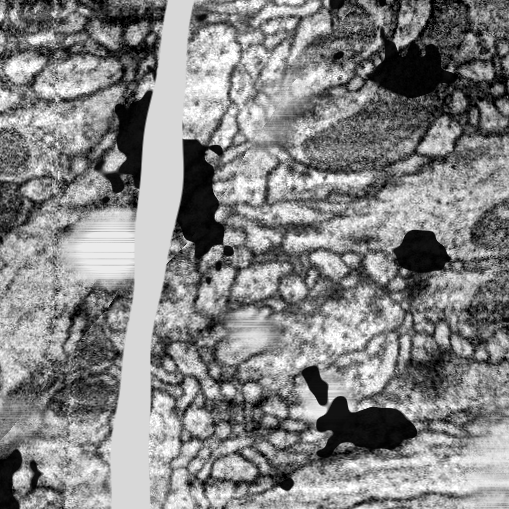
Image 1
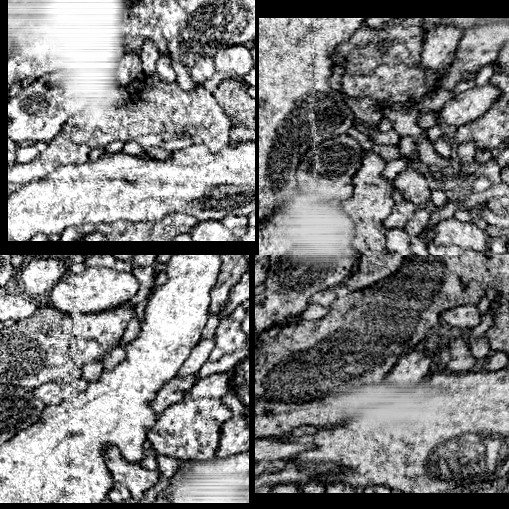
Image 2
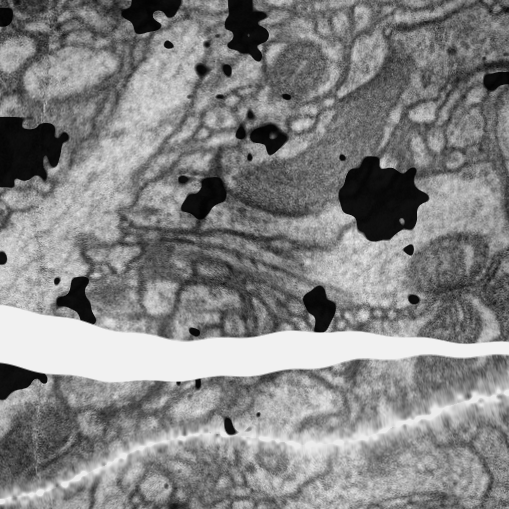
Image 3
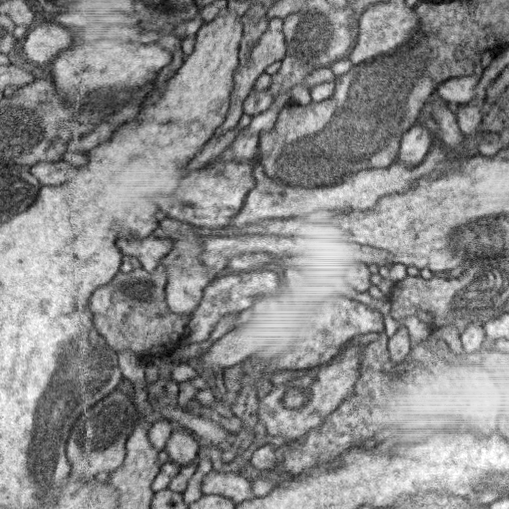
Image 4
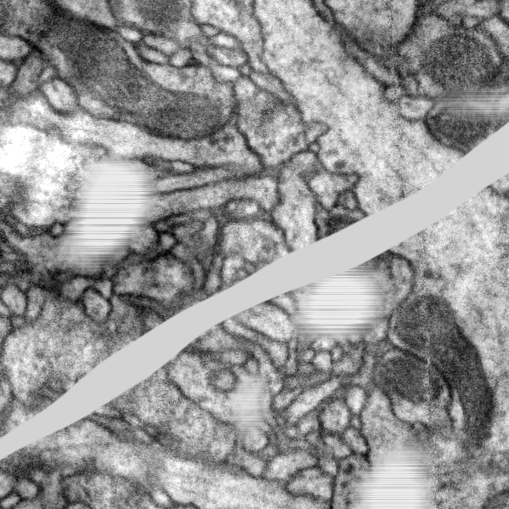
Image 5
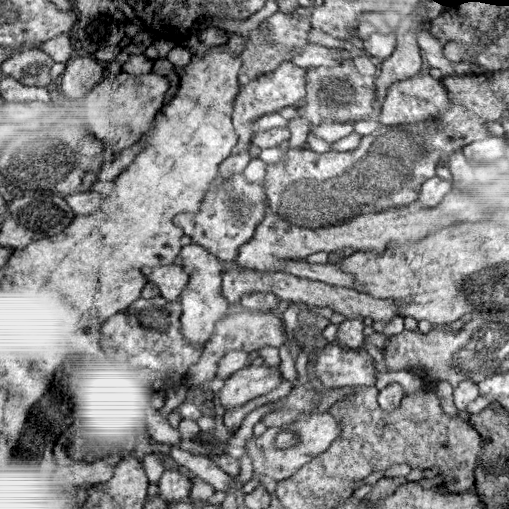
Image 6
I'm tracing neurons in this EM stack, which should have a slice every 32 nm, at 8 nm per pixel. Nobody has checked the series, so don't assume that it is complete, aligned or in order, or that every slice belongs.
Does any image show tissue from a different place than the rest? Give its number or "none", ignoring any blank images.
none

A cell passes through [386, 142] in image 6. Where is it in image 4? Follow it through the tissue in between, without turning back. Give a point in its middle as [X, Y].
[365, 126]

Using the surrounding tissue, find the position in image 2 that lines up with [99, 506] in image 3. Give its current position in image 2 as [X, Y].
[360, 192]

